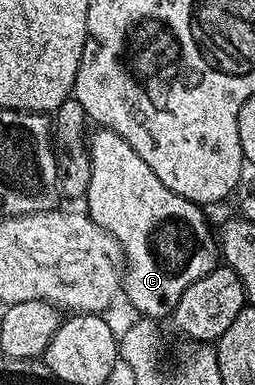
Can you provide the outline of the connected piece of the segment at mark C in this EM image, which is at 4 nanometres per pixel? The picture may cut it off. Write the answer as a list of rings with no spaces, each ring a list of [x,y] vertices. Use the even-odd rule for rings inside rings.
[[[99,128],[89,138],[87,151],[91,157],[91,179],[85,199],[86,213],[91,215],[98,226],[105,228],[105,232],[112,234],[117,244],[123,249],[125,269],[122,271],[123,285],[121,289],[127,294],[133,307],[139,310],[144,319],[160,320],[166,316],[174,315],[177,304],[181,300],[185,288],[210,270],[215,269],[220,261],[220,247],[217,245],[216,235],[211,232],[207,223],[204,207],[196,202],[185,200],[185,196],[177,196],[157,176],[153,176],[153,168],[117,136],[117,132],[106,128]]]

